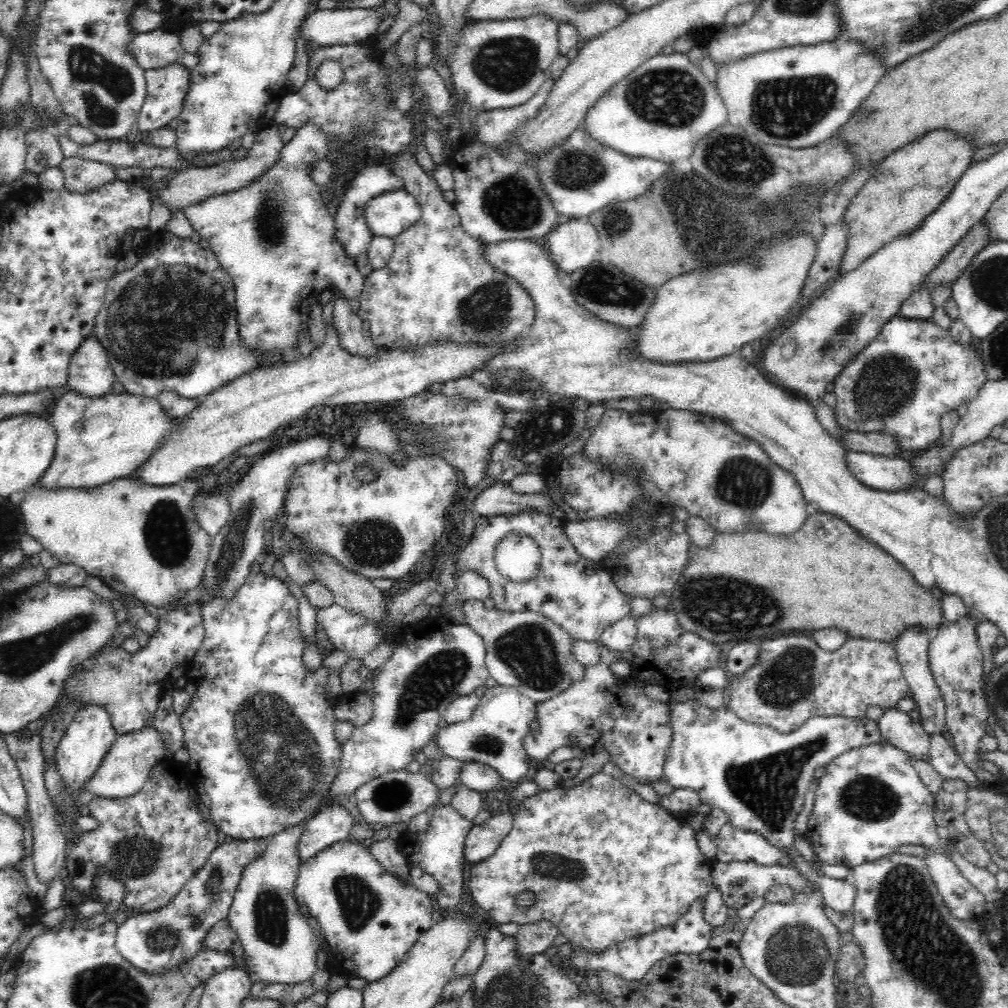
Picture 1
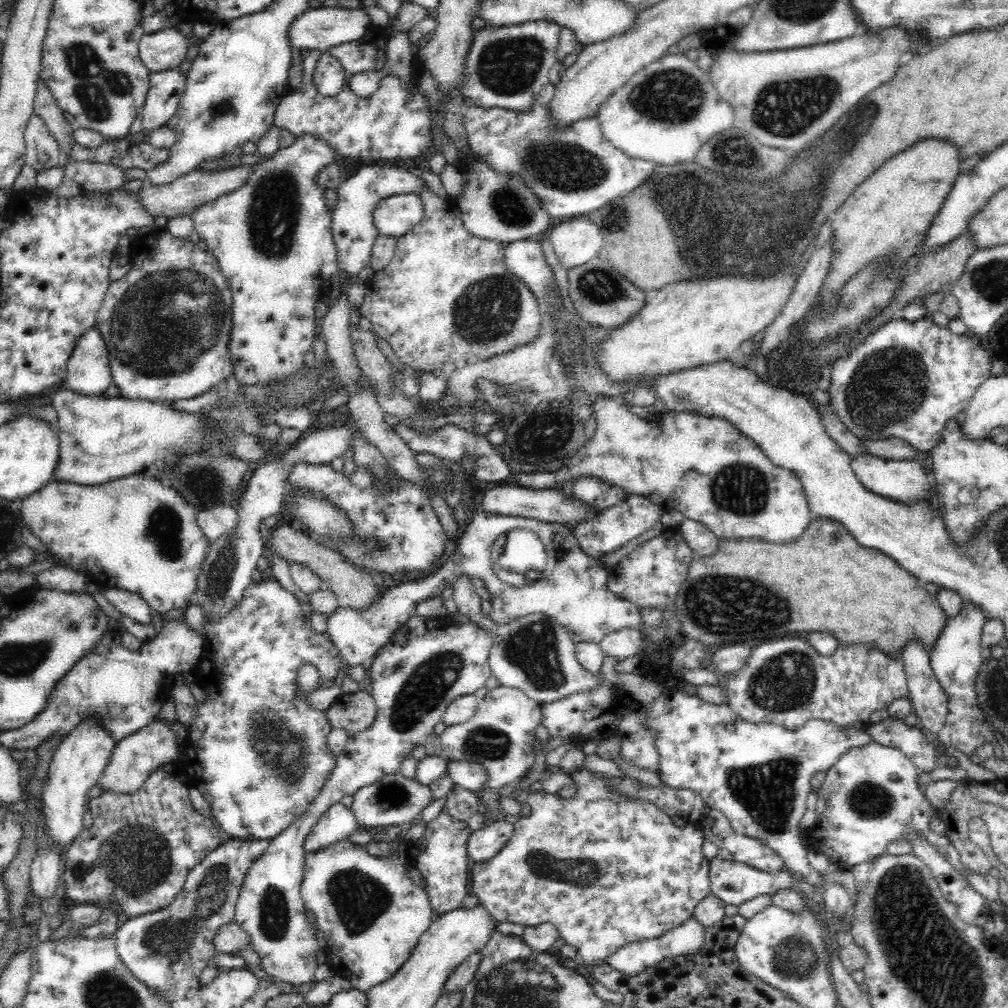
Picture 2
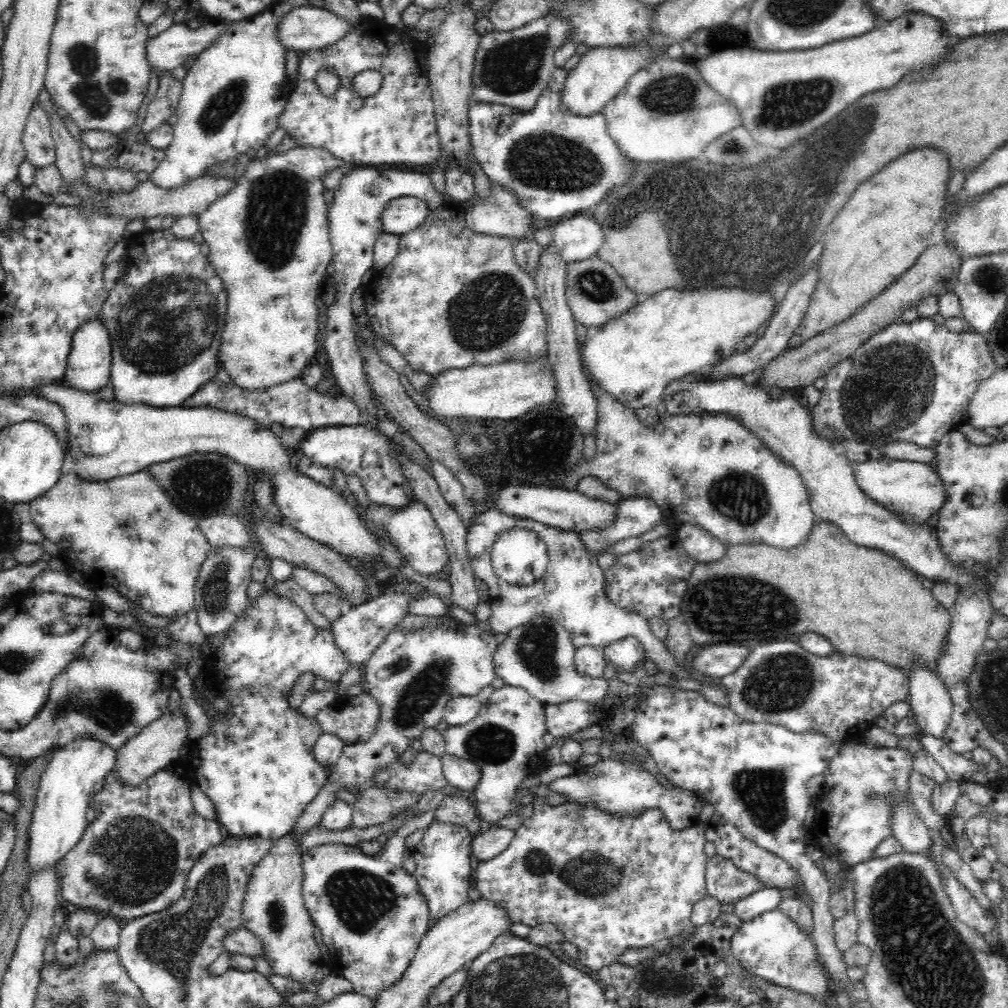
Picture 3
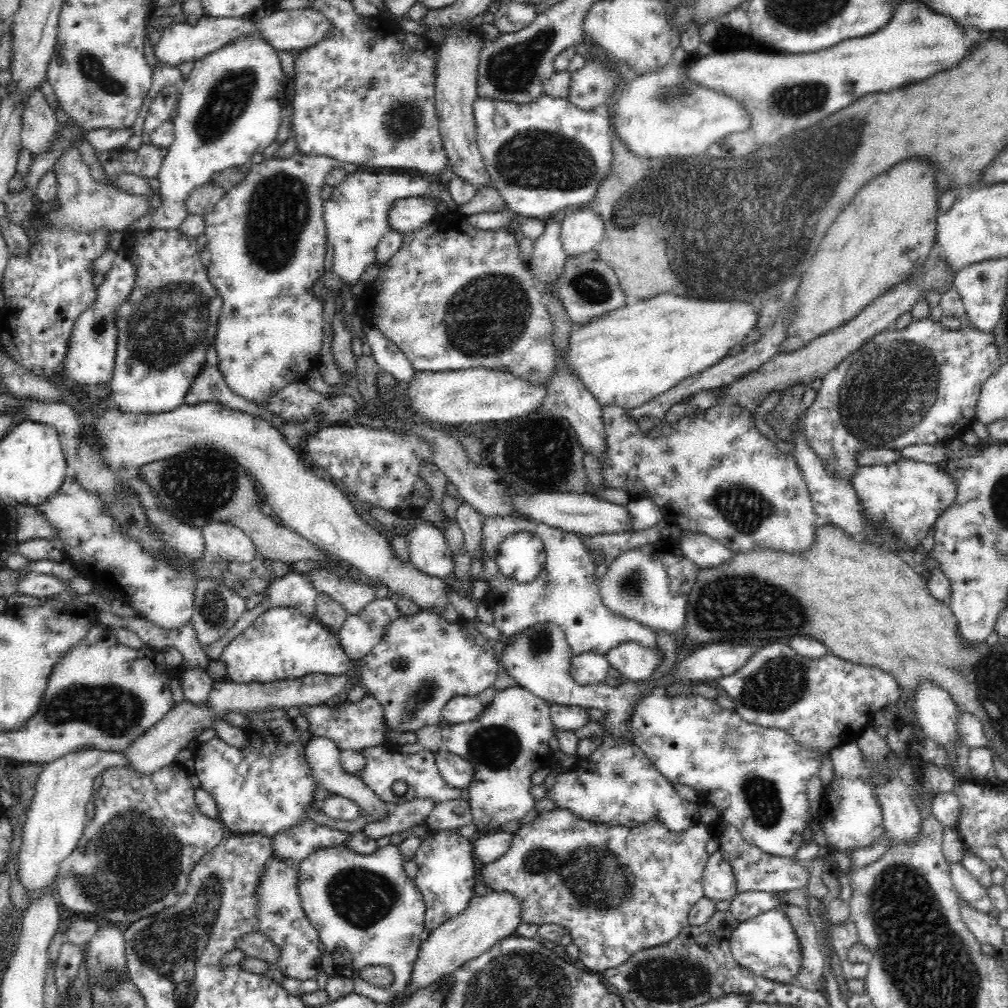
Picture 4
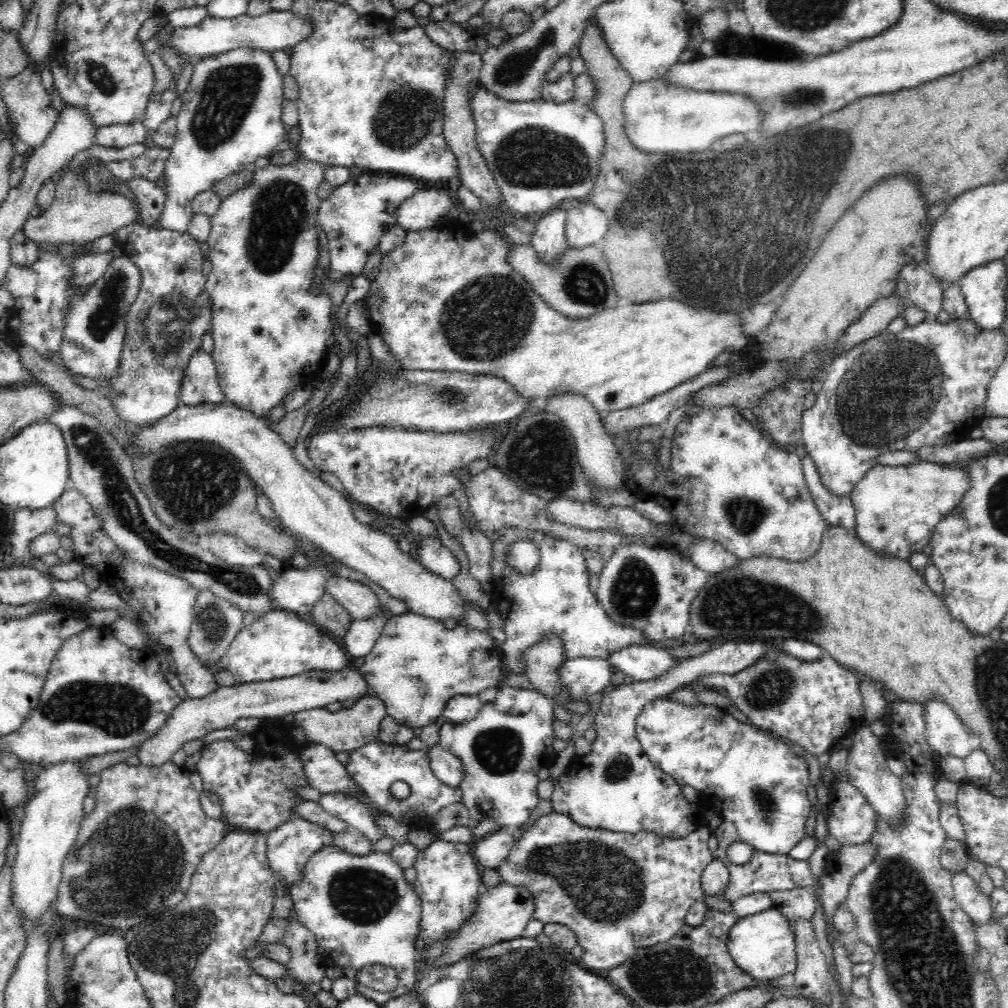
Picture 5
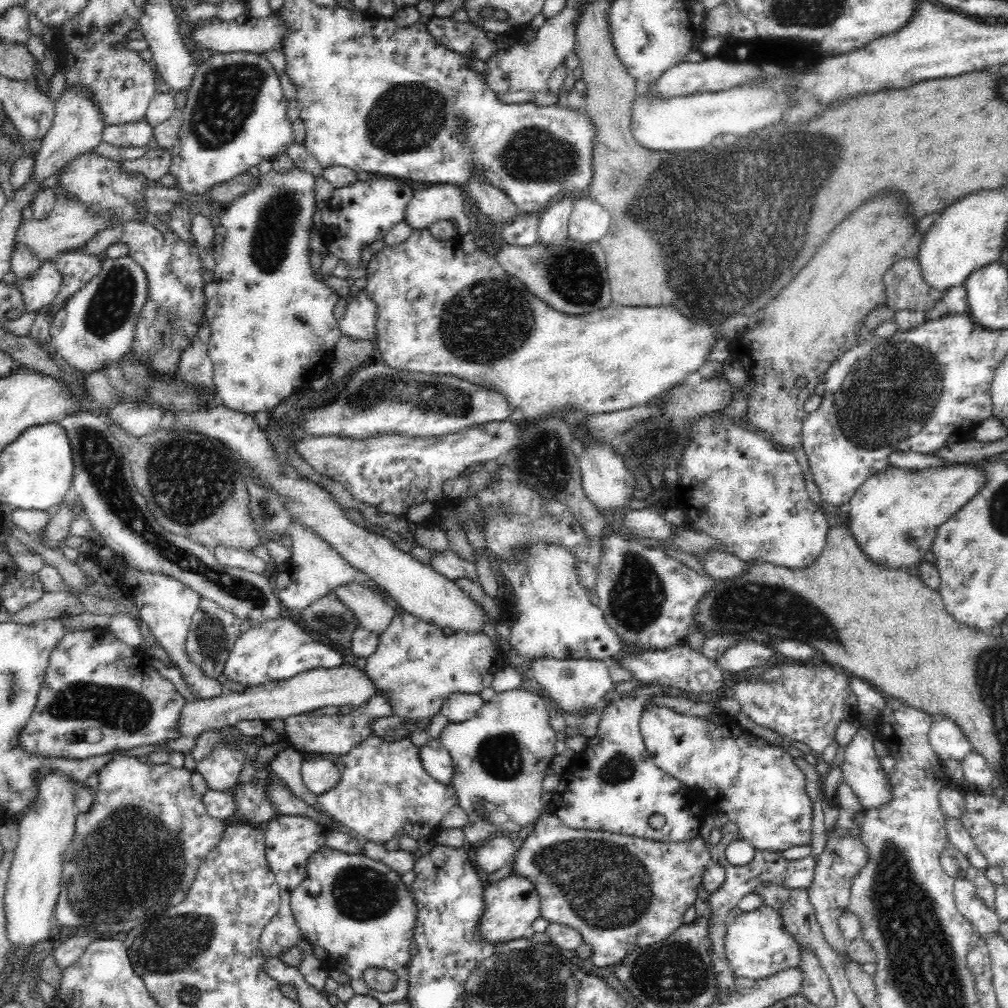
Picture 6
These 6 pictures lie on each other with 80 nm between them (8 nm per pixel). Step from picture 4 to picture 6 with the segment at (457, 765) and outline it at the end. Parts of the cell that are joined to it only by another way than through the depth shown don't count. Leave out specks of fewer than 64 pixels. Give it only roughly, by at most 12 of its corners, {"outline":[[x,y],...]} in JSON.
{"outline":[[430,737],[418,747],[422,767],[442,784],[452,778],[449,750]]}

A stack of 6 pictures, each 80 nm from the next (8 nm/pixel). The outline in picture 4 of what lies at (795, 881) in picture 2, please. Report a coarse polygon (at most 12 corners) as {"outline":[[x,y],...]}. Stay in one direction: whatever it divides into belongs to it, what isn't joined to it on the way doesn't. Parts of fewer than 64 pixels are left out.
{"outline":[[717,850],[702,876],[703,896],[731,900],[736,894],[730,864]]}

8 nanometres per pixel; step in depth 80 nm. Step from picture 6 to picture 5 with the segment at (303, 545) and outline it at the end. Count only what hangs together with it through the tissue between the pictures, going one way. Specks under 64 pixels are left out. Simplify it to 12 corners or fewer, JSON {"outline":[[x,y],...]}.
{"outline":[[332,556],[274,575],[274,609],[307,617],[338,576]]}

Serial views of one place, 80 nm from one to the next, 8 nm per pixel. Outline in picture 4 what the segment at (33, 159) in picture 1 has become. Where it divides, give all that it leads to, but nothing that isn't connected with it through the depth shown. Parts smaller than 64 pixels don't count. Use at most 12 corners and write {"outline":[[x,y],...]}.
{"outline":[[36,86],[23,103],[21,147],[33,157],[60,124]]}

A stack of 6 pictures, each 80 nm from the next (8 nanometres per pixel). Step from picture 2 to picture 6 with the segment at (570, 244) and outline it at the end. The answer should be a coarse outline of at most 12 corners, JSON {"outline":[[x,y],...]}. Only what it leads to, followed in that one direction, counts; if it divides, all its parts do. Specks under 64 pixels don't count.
{"outline":[[591,196],[576,200],[567,222],[576,243],[599,242],[609,212]]}

